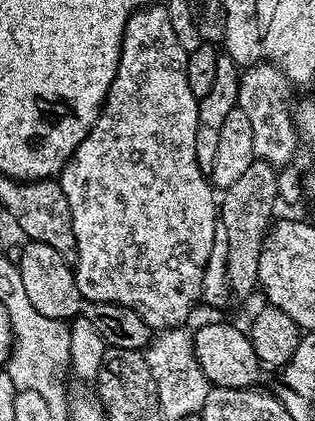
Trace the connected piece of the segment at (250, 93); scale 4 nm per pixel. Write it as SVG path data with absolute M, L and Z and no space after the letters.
M270 62L249 65L240 75L236 105L250 119L250 129L254 132L254 152L259 161L269 162L277 168L283 168L295 156L296 142L298 146L291 89L293 87L288 77Z

